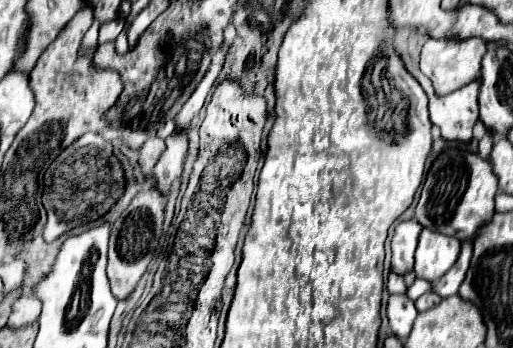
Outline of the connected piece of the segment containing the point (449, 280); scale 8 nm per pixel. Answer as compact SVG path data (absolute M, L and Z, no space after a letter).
M462 243L462 251L460 251L460 257L458 257L458 263L442 279L438 279L438 283L432 283L432 291L438 293L440 297L456 295L458 287L464 281L464 275L468 271L470 257L472 257L472 243Z

